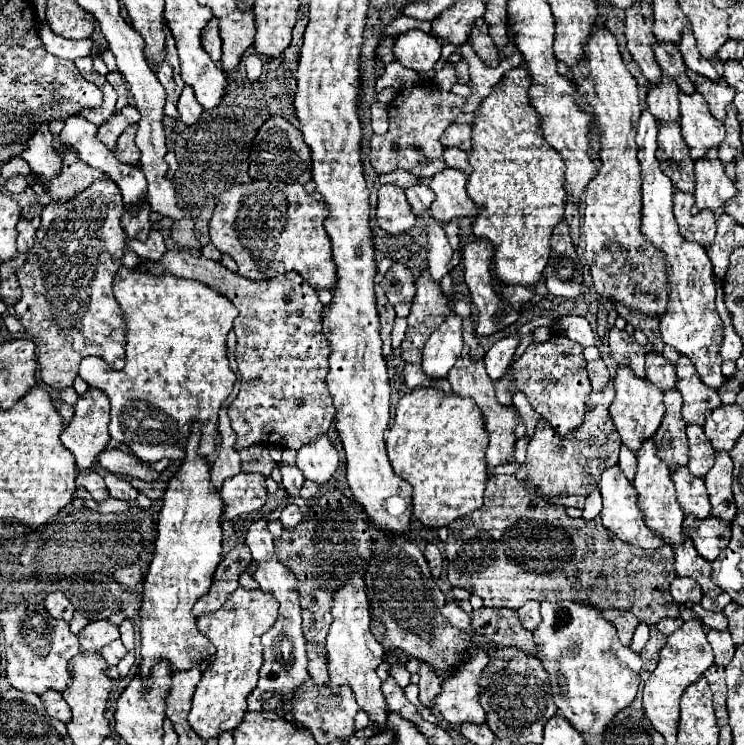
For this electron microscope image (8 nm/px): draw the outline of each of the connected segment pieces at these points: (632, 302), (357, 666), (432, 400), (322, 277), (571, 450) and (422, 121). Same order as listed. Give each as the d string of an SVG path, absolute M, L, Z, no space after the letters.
M595 25L585 45L585 59L573 69L571 81L579 95L577 103L595 115L599 135L601 169L581 195L585 259L591 267L595 291L613 303L639 311L647 317L663 317L669 307L669 275L665 253L649 243L641 231L641 177L635 145L635 123L641 115L635 77L625 67L615 37L607 27Z
M355 569L349 575L349 579L345 581L345 585L333 593L331 615L333 615L333 623L329 625L329 633L327 633L327 641L325 641L331 687L333 687L333 691L337 691L339 685L347 683L353 689L353 695L355 695L359 707L369 715L371 723L375 727L383 727L383 723L387 719L387 703L381 693L381 679L375 673L377 665L383 661L383 649L371 633L369 601L365 595L363 571Z
M427 387L427 389L413 389L409 393L405 393L399 403L397 403L397 409L395 409L395 421L393 421L393 427L387 431L387 453L389 453L389 459L393 463L393 471L403 477L407 483L411 483L413 487L413 515L425 525L425 527L445 527L449 525L451 521L455 521L457 517L465 515L465 513L471 513L475 509L479 509L483 505L483 491L485 491L485 483L489 479L487 475L487 469L485 469L485 463L483 463L483 447L487 447L487 433L483 431L483 419L479 415L479 409L475 407L475 403L471 403L471 399L459 399L455 393L443 393L441 389L433 389L433 387Z
M255 179L251 183L233 185L219 195L217 207L209 223L209 235L211 243L219 251L229 253L235 259L235 263L239 265L239 275L247 279L259 281L283 275L287 271L297 271L309 285L333 289L337 275L335 263L331 259L331 239L323 227L325 213L327 213L325 203L315 201L311 195L307 195L301 183L275 183Z
M607 385L603 391L593 391L587 399L583 425L567 435L567 439L559 439L559 435L551 431L547 421L539 421L539 427L535 429L535 435L531 437L527 447L527 459L517 473L519 481L525 487L539 491L539 497L549 501L551 505L583 509L587 495L599 485L601 473L607 467L617 465L621 439L609 417L609 405L613 399L615 391L611 385Z
M413 85L407 89L401 89L399 95L393 99L393 103L389 105L389 131L383 135L373 135L371 137L371 165L377 173L389 173L395 169L405 169L409 173L413 173L415 177L423 179L423 177L433 177L439 171L445 169L445 161L443 161L443 145L441 145L441 135L443 131L455 123L457 115L463 113L465 107L465 97L459 97L451 91L441 91L441 89L431 89L431 85Z

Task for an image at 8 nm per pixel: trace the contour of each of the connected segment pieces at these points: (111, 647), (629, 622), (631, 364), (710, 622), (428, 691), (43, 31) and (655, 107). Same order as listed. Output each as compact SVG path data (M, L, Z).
M121 639L111 641L111 643L109 643L109 645L105 645L105 647L103 647L103 651L101 651L103 659L107 661L107 665L117 665L117 663L125 657L125 653L127 653L127 649L123 647Z
M617 609L603 611L603 615L605 615L605 619L609 619L611 623L615 623L621 643L623 643L623 645L629 645L635 629L637 629L637 625L639 625L639 619L635 619L635 615L629 615L629 611L617 611Z
M613 327L609 335L609 349L611 359L619 367L629 367L637 377L645 377L645 347L641 347L627 331Z
M687 603L697 615L699 619L703 621L703 625L707 625L709 629L719 629L719 631L725 631L727 629L727 619L723 613L713 613L713 611L705 611L699 603Z
M419 663L419 701L425 707L433 707L433 699L435 695L439 695L439 687L441 687L441 679L435 675L435 671L431 669L433 665L429 663Z
M41 21L39 23L39 37L41 37L45 49L51 55L61 57L61 59L69 59L69 61L75 61L79 57L87 57L89 55L89 49L91 49L91 43L93 43L91 39L83 39L83 41L63 39L57 33L51 31L51 27L49 27L47 21Z
M663 73L659 87L653 87L647 95L649 111L663 123L677 123L681 119L679 113L679 87L673 83L673 79Z

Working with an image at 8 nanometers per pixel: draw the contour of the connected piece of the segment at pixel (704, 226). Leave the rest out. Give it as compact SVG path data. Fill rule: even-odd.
M675 191L673 195L673 209L675 219L679 225L679 233L685 241L695 241L707 247L713 243L717 227L715 227L715 215L711 211L701 211L701 215L691 213L693 207L693 195Z

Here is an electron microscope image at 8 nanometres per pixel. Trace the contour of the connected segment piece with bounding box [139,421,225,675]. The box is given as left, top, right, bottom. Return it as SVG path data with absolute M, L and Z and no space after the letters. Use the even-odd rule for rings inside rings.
M195 421L191 427L185 459L179 471L169 479L163 495L155 555L143 583L139 675L149 675L151 667L159 659L167 659L173 671L185 671L195 659L205 665L207 655L215 653L213 647L207 647L209 639L199 631L191 609L199 595L209 591L211 575L221 561L221 515L225 511L225 503L221 493L211 483L211 465L197 453L199 441L201 423Z

